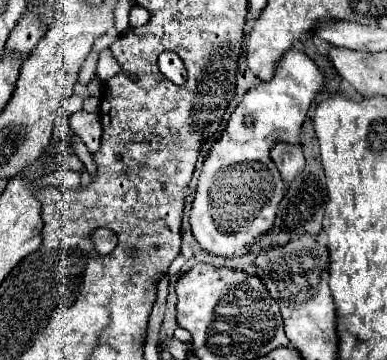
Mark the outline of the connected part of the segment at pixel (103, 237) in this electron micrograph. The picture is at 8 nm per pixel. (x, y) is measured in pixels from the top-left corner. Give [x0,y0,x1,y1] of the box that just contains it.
[93,229,117,255]

